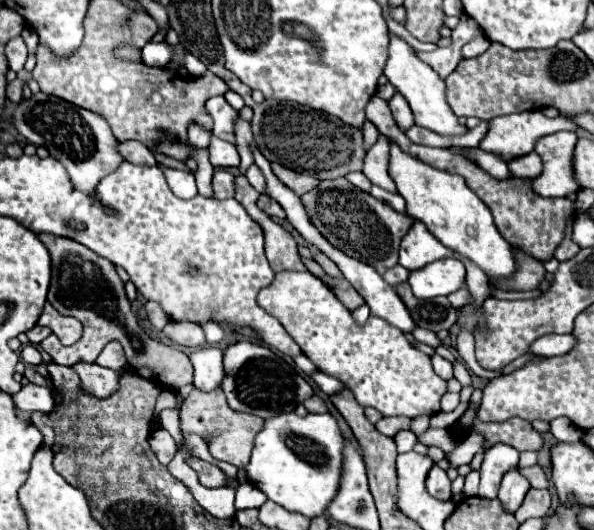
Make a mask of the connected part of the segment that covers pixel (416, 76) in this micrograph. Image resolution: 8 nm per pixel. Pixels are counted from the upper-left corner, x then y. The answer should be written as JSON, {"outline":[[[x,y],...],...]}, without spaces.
{"outline":[[[390,32],[390,46],[388,46],[388,62],[384,66],[384,76],[388,82],[406,98],[406,102],[412,108],[414,120],[418,126],[424,126],[428,130],[434,130],[438,134],[464,134],[466,126],[458,124],[458,118],[452,114],[448,102],[446,102],[446,86],[440,76],[418,58],[416,50],[402,40],[400,36]]]}

